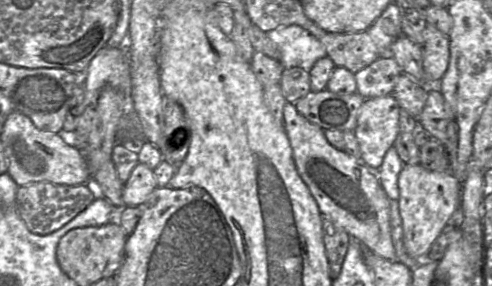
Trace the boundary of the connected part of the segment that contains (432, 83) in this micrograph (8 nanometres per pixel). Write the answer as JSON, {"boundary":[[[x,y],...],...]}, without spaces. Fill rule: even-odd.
{"boundary":[[[427,23],[424,30],[423,69],[425,83],[419,83],[427,92],[439,89],[439,82],[449,66],[450,39]]]}

